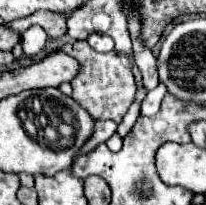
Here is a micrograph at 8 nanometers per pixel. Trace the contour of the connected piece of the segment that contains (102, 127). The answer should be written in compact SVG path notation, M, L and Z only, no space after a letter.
M95 121L95 133L93 133L93 137L83 145L81 153L87 153L87 151L91 151L93 147L97 147L99 143L107 141L115 131L117 131L117 123L115 123L115 121Z

